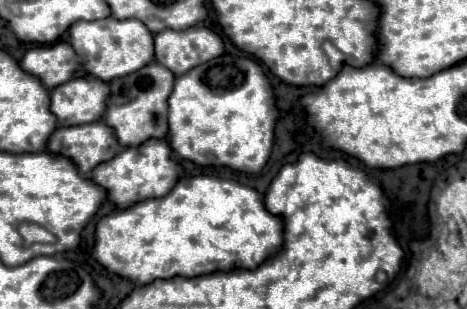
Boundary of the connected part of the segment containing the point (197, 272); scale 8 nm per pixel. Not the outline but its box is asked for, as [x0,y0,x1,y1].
[94,176,284,284]

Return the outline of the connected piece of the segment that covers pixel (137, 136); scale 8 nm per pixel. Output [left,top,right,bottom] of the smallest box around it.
[104,62,174,146]

